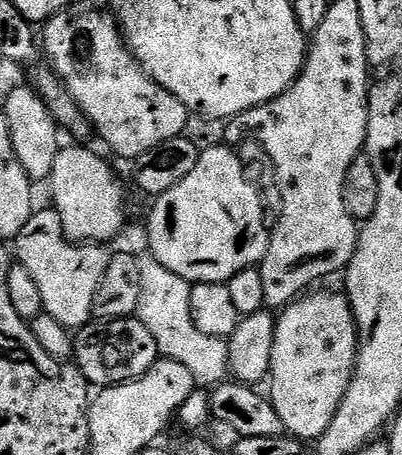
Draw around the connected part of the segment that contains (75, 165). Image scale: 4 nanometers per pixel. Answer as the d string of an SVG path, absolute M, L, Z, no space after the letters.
M73 145L75 147L64 146L57 153L57 161L53 165L53 173L49 180L49 186L51 186L51 195L55 198L55 203L53 203L53 210L59 214L61 217L61 225L65 229L67 238L77 242L77 243L97 243L100 245L106 244L108 241L106 239L111 239L119 230L123 227L123 187L119 184L119 179L115 176L115 171L98 155L95 151L90 151L87 145Z

